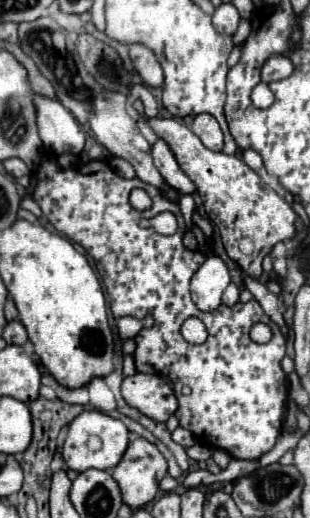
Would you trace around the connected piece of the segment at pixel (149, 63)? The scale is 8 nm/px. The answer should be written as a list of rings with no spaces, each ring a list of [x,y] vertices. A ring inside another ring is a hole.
[[[132,44],[130,46],[130,58],[132,58],[134,68],[138,70],[138,74],[142,76],[142,82],[146,86],[162,86],[162,82],[164,82],[162,66],[156,60],[152,50],[148,50],[142,44]]]

